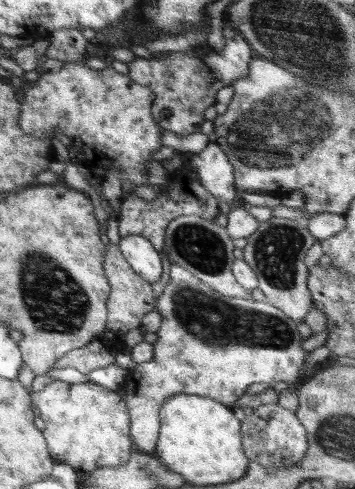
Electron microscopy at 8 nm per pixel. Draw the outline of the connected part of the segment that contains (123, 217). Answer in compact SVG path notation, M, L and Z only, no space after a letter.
M189 158L184 160L182 170L170 176L169 183L157 187L159 196L156 200L146 202L138 196L126 194L120 206L119 216L116 218L119 225L120 237L127 235L141 235L152 242L158 252L163 252L165 242L165 229L176 217L196 215L204 220L216 221L220 209L216 199L199 181L195 167L191 165Z

